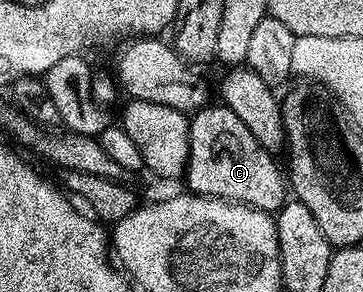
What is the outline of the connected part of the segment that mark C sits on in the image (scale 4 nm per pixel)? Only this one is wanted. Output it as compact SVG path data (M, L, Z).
M206 106L192 113L189 122L189 167L185 170L184 183L189 183L188 191L198 196L216 196L234 204L249 204L264 212L275 214L285 205L287 199L287 180L277 169L274 153L268 152L261 143L235 118L230 108Z

